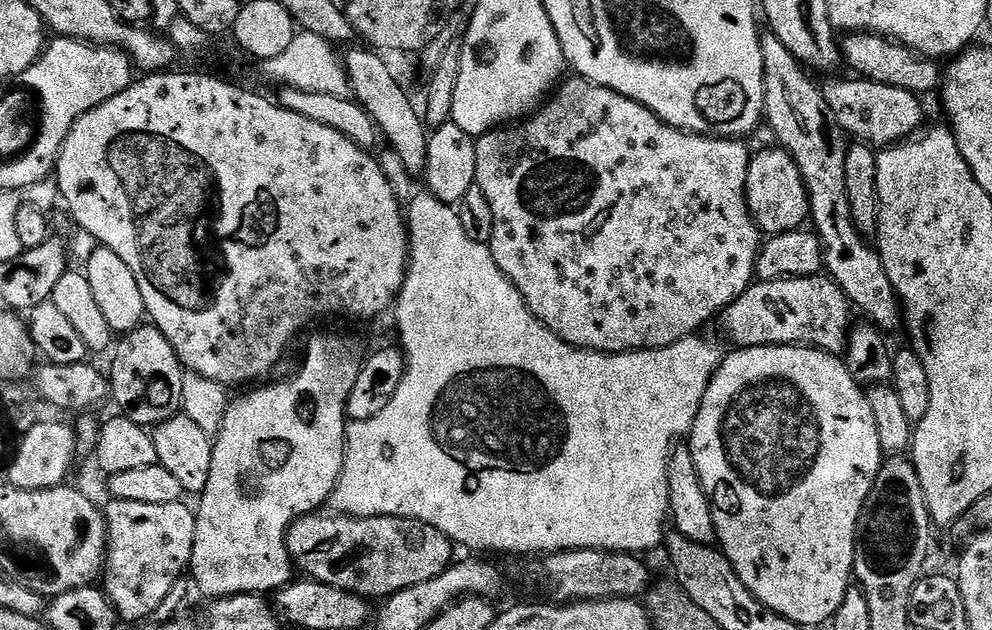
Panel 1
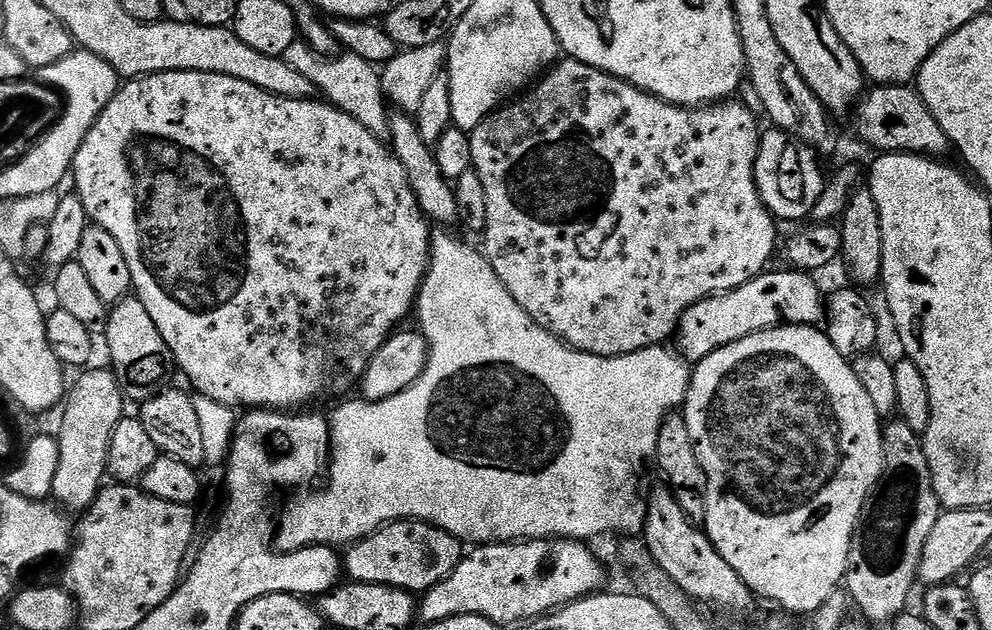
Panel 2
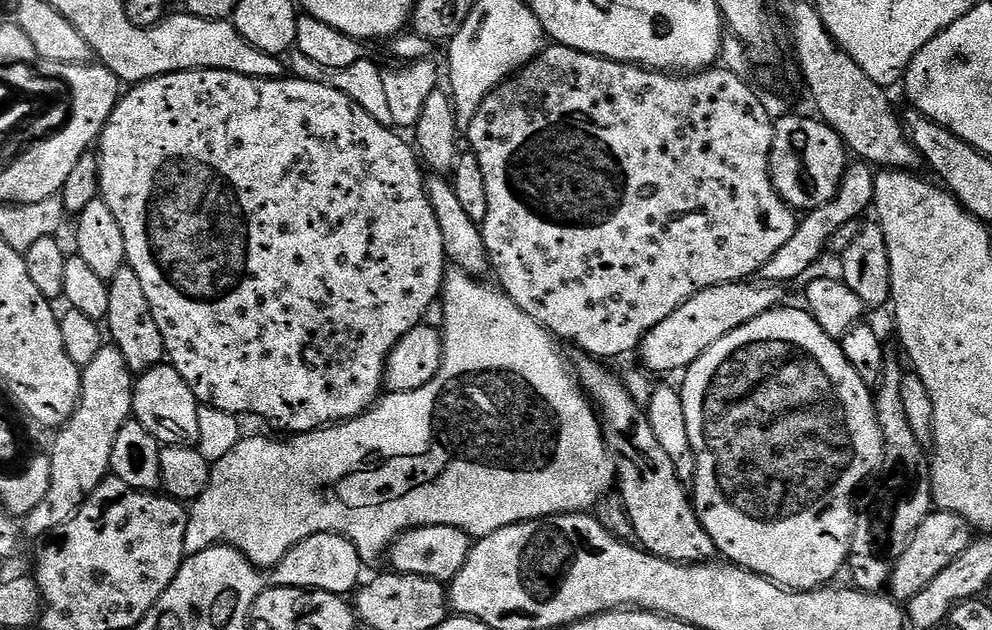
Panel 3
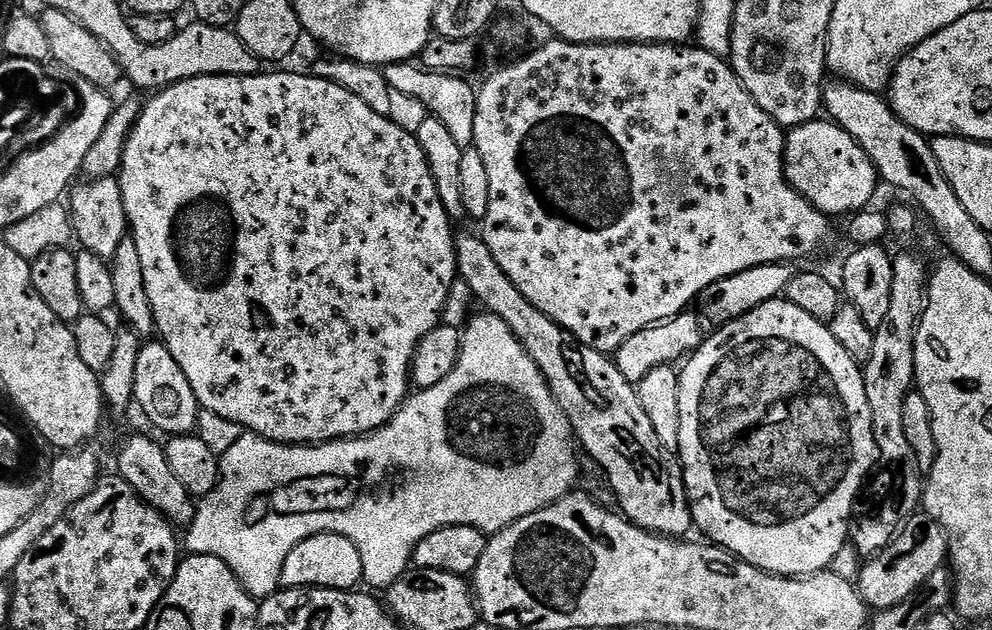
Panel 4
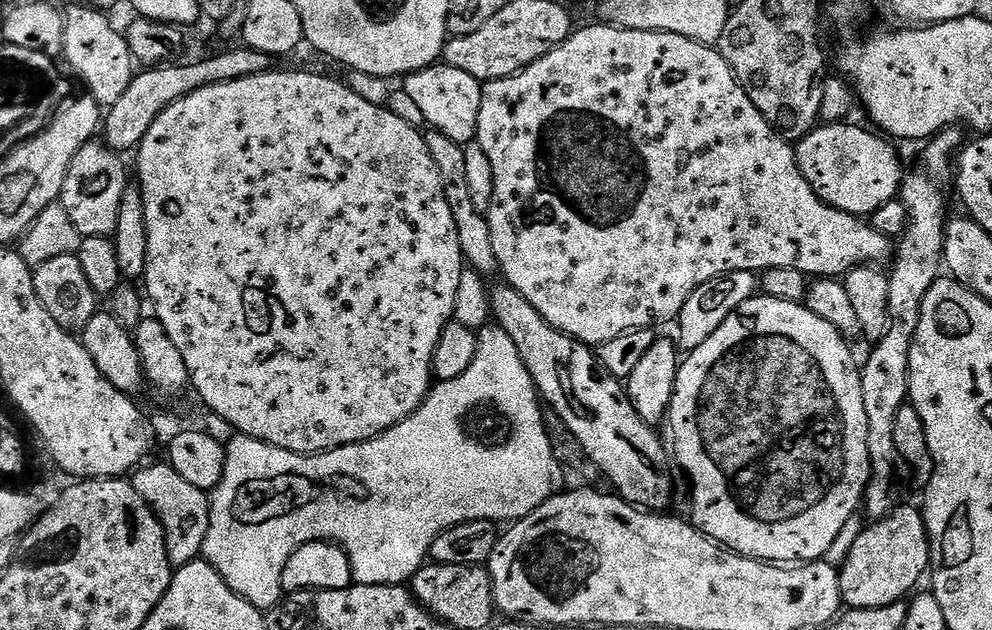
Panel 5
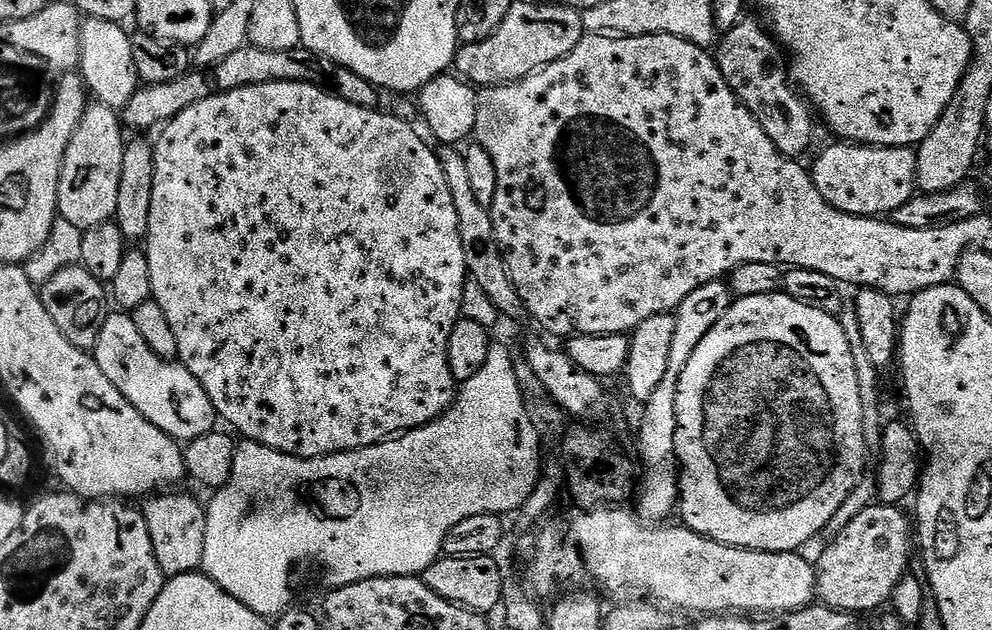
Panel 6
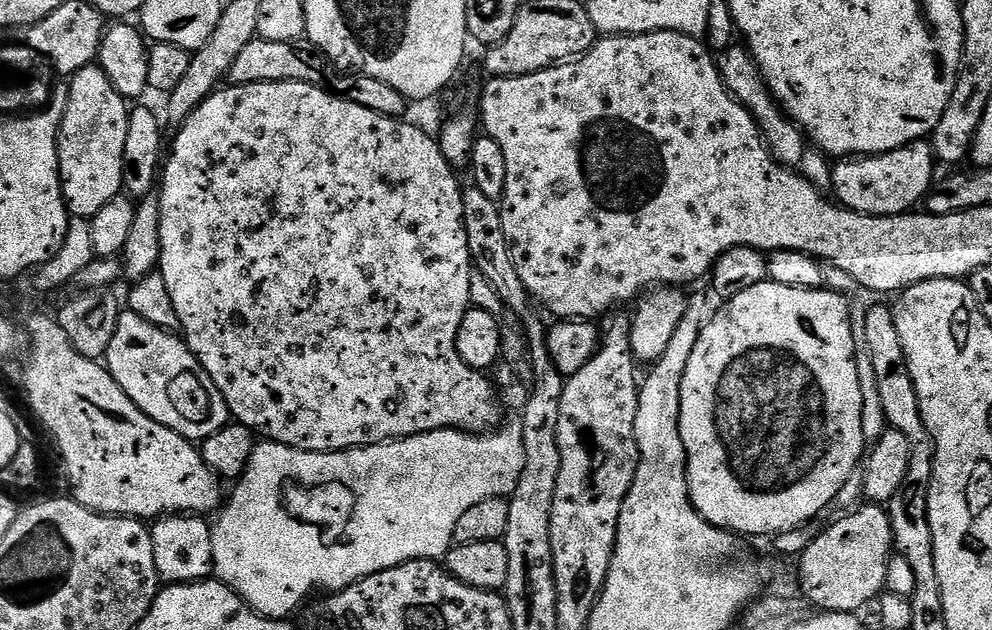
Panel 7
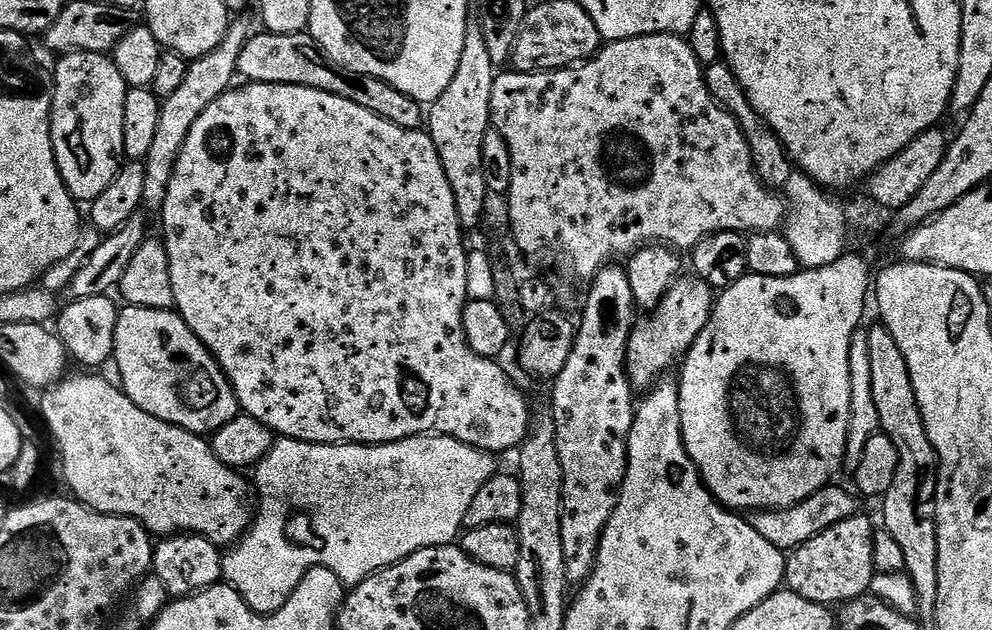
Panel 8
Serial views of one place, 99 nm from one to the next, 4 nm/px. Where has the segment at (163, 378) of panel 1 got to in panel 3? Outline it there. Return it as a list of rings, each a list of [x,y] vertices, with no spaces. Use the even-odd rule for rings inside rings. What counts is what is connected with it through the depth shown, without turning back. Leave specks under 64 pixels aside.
[[[125,266],[108,281],[110,290],[110,310],[106,317],[106,332],[112,335],[111,343],[126,358],[128,369],[133,374],[148,371],[149,368],[165,359],[164,339],[158,330],[158,322],[154,322],[154,314],[150,310],[150,302],[146,302],[146,290],[142,290],[142,282],[138,282],[138,274]]]

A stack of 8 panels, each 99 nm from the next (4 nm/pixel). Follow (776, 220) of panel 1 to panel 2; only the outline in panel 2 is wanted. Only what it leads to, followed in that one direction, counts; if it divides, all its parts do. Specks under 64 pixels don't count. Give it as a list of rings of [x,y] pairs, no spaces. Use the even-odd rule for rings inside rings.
[[[771,131],[761,135],[756,159],[756,185],[762,202],[780,222],[811,217],[826,183],[826,175],[820,169],[821,157],[816,148],[797,142],[787,131]]]

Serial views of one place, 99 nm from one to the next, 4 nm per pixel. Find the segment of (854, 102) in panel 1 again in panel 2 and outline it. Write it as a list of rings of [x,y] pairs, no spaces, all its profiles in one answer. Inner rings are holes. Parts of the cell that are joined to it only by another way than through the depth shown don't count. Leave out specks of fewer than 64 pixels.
[[[902,84],[869,87],[855,109],[855,116],[861,138],[870,147],[877,148],[877,153],[887,154],[895,150],[940,158],[945,155],[944,151],[949,151],[948,135],[944,133],[942,126],[938,126],[934,114],[930,114],[926,102],[915,87]]]

